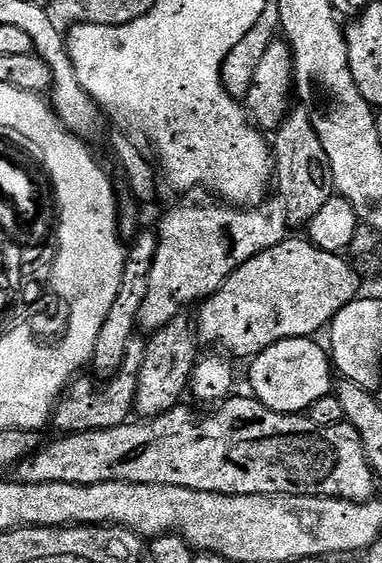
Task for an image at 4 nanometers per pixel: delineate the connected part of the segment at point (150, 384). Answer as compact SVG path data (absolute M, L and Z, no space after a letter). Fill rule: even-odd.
M185 317L171 319L160 331L147 340L142 357L142 369L136 378L135 414L147 421L166 414L170 409L181 406L180 399L189 390L192 382L192 368L198 358L198 331ZM140 414L140 415L139 415Z

